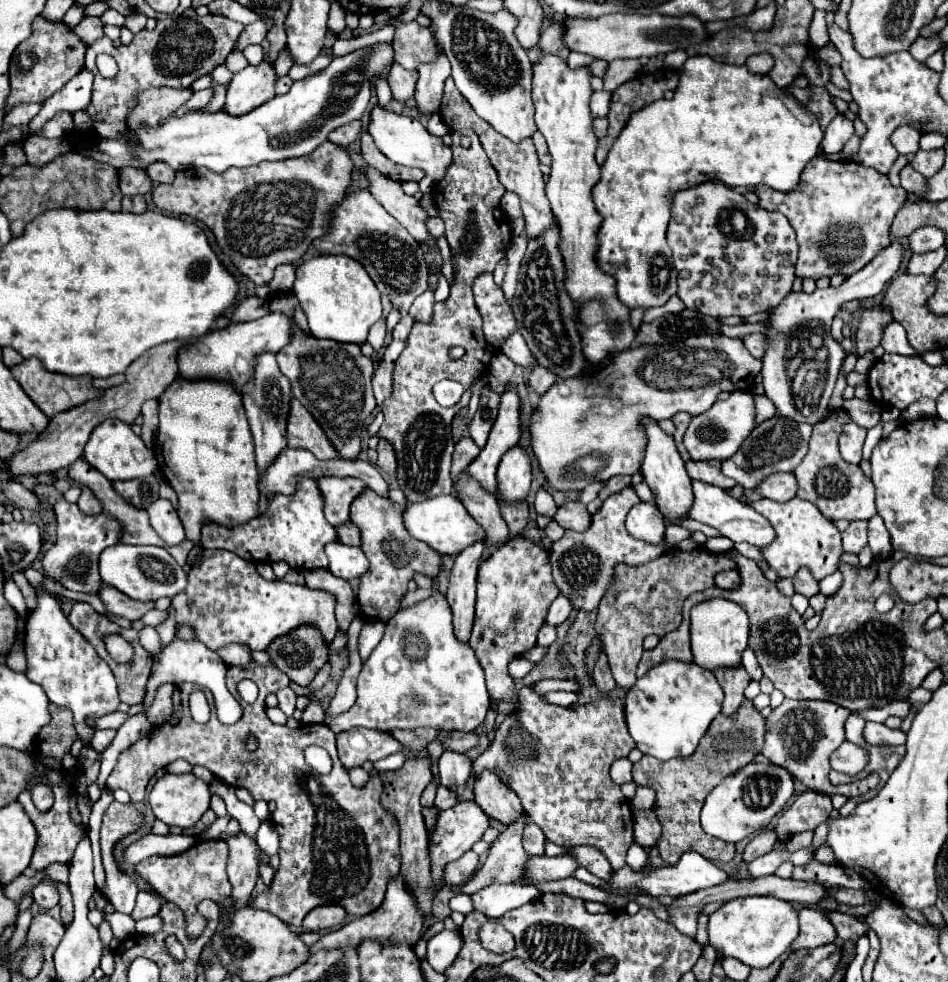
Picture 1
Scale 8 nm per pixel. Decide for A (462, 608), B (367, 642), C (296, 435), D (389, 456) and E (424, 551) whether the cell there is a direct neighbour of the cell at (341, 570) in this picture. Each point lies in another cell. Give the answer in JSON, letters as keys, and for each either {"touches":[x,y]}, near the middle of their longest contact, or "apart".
{"A":"apart","B":"apart","C":"apart","D":"apart","E":{"touches":[367,559]}}

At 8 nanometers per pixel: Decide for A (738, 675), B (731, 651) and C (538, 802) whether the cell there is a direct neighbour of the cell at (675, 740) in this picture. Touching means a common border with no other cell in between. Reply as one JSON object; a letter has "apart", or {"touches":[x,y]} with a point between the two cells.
{"A":{"touches":[721,689]},"B":{"touches":[703,667]},"C":{"touches":[626,725]}}

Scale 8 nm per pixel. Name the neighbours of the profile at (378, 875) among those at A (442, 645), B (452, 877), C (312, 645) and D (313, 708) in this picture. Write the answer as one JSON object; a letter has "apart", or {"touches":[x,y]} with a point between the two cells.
{"A":{"touches":[329,727]},"B":"apart","C":{"touches":[281,670]},"D":{"touches":[313,722]}}

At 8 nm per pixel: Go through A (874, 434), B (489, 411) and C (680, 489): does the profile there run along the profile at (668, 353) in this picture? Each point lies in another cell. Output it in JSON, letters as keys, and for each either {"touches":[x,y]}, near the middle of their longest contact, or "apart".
{"A":"apart","B":"apart","C":{"touches":[645,436]}}

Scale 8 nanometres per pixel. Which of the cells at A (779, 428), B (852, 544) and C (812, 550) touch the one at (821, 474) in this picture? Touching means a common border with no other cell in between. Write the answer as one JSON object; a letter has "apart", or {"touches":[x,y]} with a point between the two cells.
{"A":{"touches":[808,448]},"B":{"touches":[859,519]},"C":{"touches":[815,507]}}

